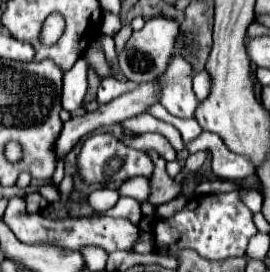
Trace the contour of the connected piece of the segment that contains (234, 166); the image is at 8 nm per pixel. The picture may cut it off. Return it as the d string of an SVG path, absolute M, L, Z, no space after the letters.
M202 131L194 141L186 143L188 153L196 153L202 149L210 149L212 153L212 171L222 177L222 179L246 179L254 173L250 161L238 153L232 153L224 141L220 139L220 135L216 133L208 133Z

